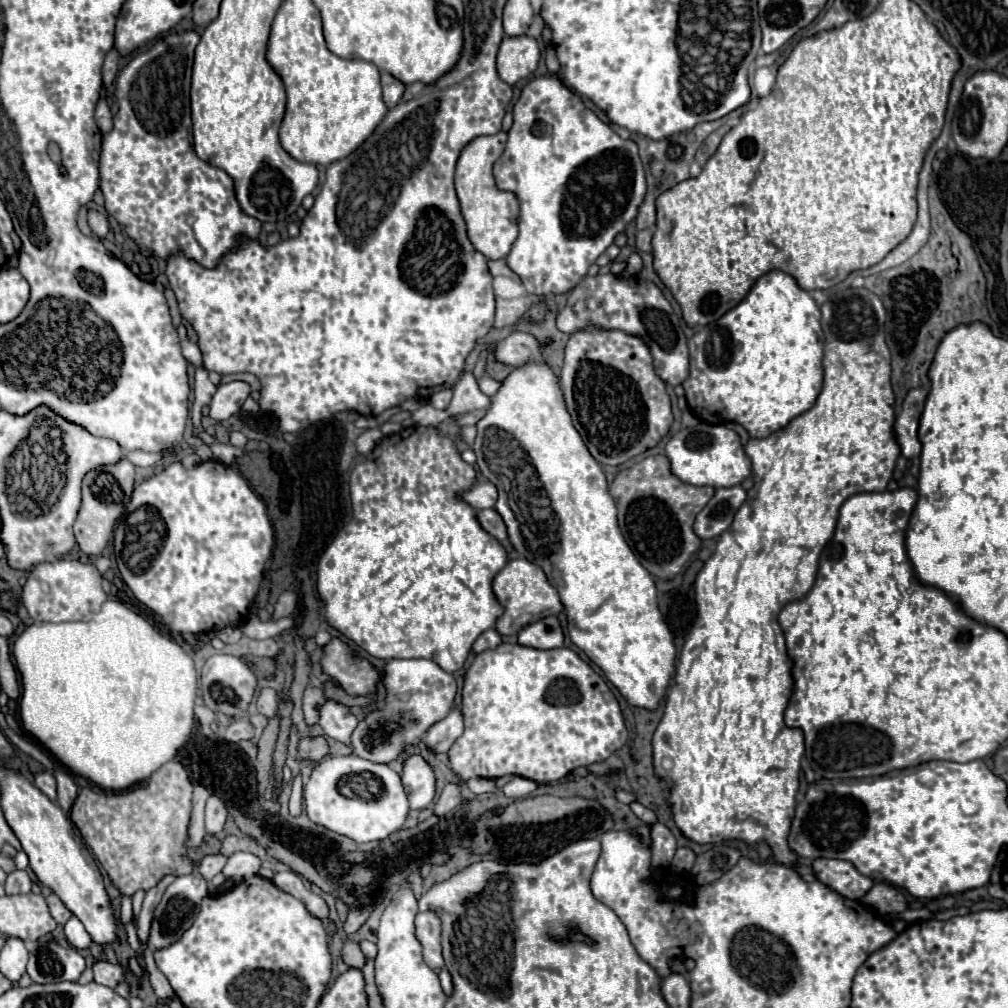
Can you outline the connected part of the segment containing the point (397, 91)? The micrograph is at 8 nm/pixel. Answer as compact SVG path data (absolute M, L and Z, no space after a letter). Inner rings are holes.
M382 72L382 90L384 90L384 102L388 108L394 108L398 104L398 100L404 94L404 88L406 86L400 80L396 80L388 72Z

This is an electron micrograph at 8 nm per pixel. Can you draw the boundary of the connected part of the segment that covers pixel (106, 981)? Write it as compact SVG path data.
M96 962L94 964L94 982L114 988L124 980L124 970L118 964L108 964L108 962Z

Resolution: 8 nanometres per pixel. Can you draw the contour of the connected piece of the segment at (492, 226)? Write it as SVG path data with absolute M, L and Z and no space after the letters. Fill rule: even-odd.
M506 132L494 136L480 136L472 140L460 154L456 164L456 194L460 200L462 216L472 246L488 260L502 260L508 256L514 240L518 238L518 200L510 192L496 188L492 166L502 156L506 144Z

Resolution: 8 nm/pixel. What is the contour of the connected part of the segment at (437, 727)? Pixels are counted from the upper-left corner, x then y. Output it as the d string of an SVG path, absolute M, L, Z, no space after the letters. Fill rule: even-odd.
M454 706L446 718L438 720L426 732L426 744L436 752L448 752L450 746L456 742L456 738L462 734L462 730L464 730L462 710Z

